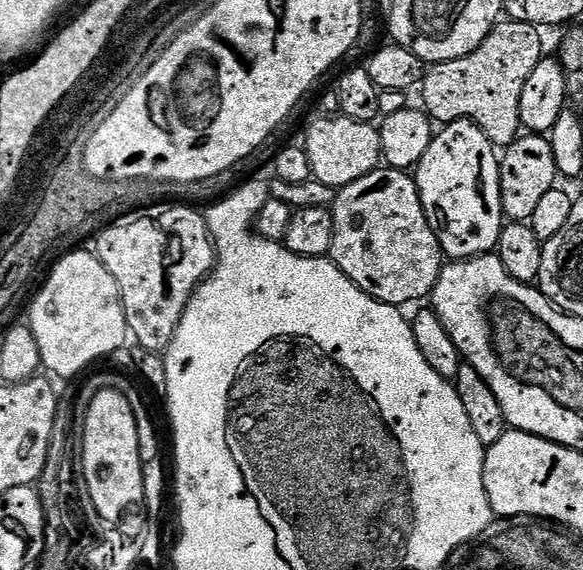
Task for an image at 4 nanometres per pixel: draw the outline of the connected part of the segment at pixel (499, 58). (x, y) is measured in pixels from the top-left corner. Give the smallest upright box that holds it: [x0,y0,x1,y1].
[420,21,544,148]

